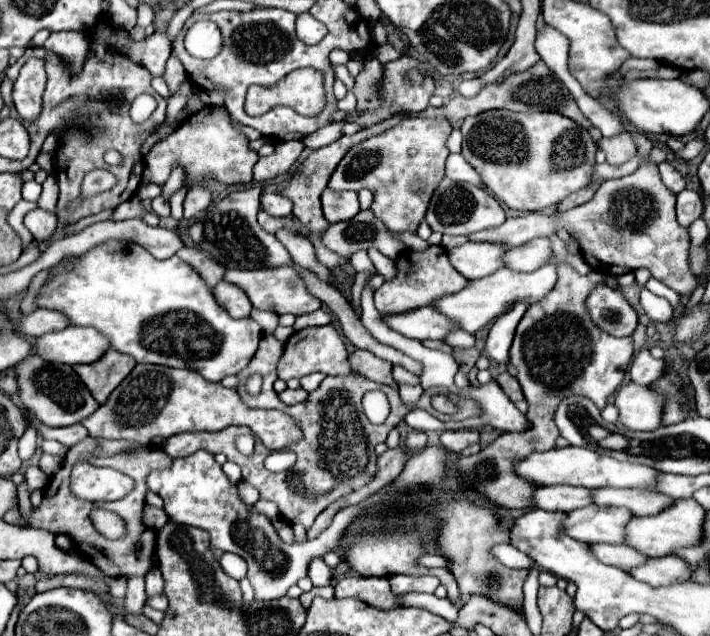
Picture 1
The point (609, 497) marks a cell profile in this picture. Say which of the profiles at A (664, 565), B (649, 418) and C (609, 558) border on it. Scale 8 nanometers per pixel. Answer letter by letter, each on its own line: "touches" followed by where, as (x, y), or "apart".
A: apart
B: apart
C: apart

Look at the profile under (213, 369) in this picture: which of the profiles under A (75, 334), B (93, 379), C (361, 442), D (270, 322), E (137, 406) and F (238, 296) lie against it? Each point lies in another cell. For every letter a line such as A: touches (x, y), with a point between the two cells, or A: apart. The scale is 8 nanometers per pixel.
A: touches (95, 330)
B: touches (125, 354)
C: touches (252, 356)
D: touches (257, 324)
E: touches (181, 368)
F: touches (224, 308)

